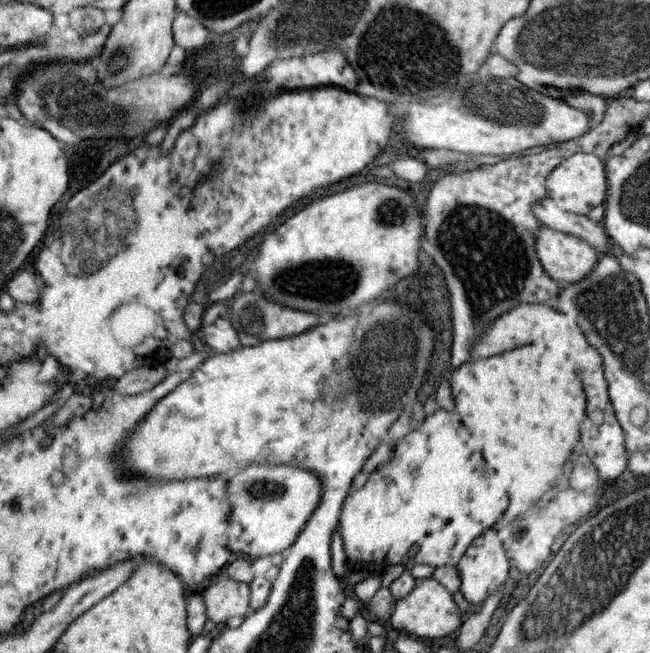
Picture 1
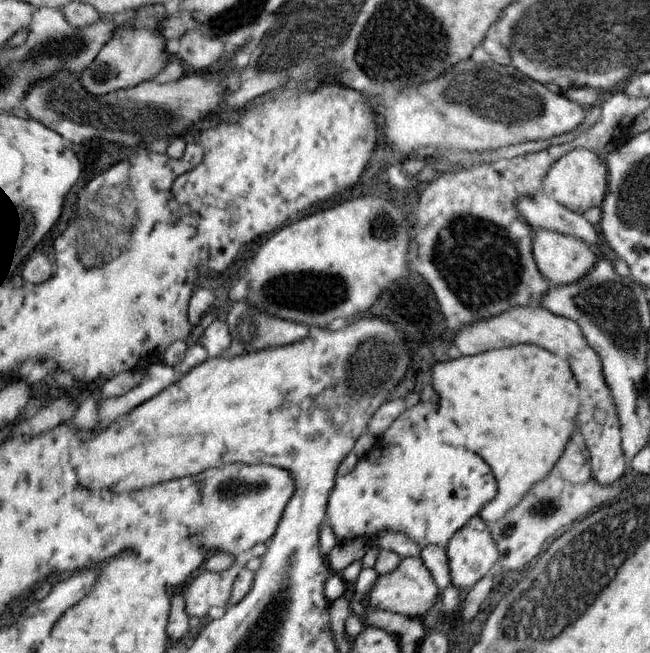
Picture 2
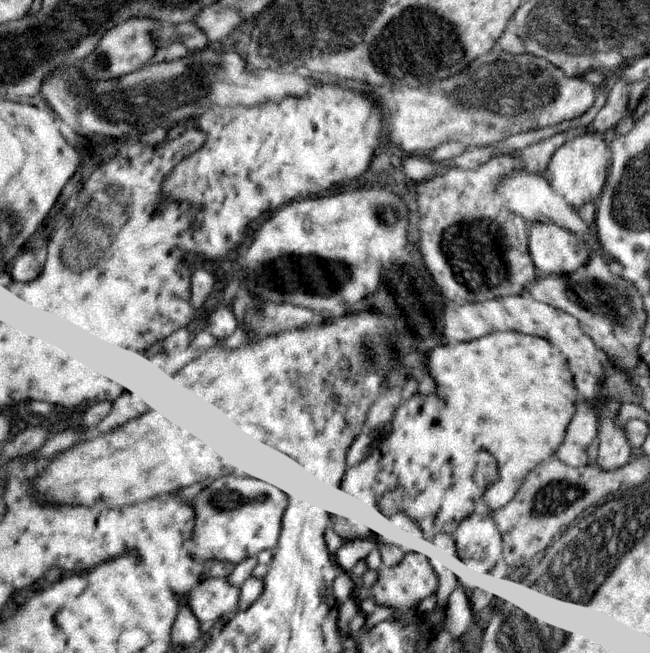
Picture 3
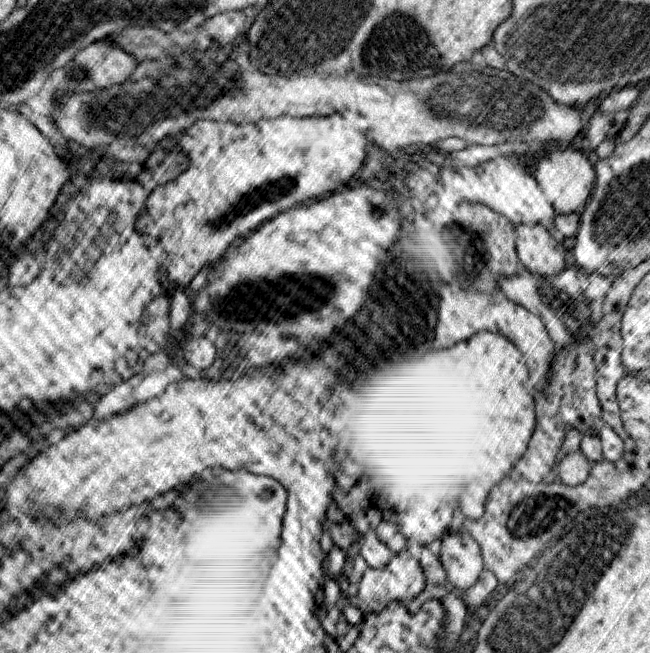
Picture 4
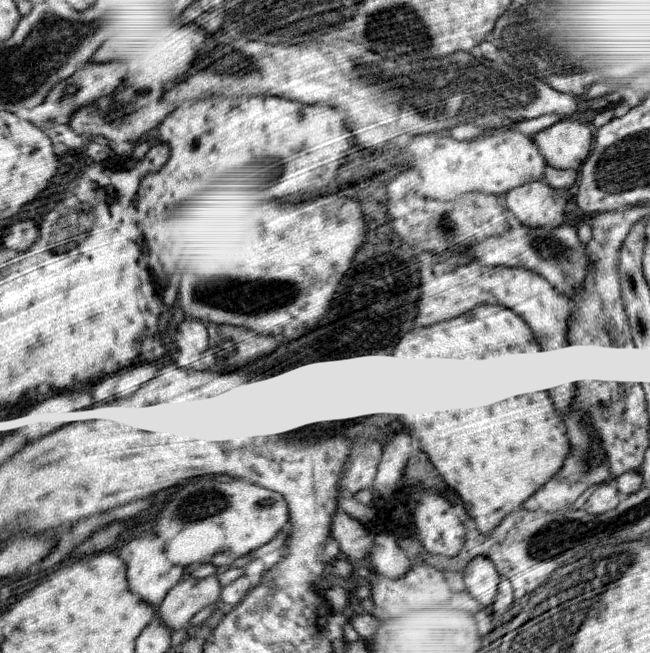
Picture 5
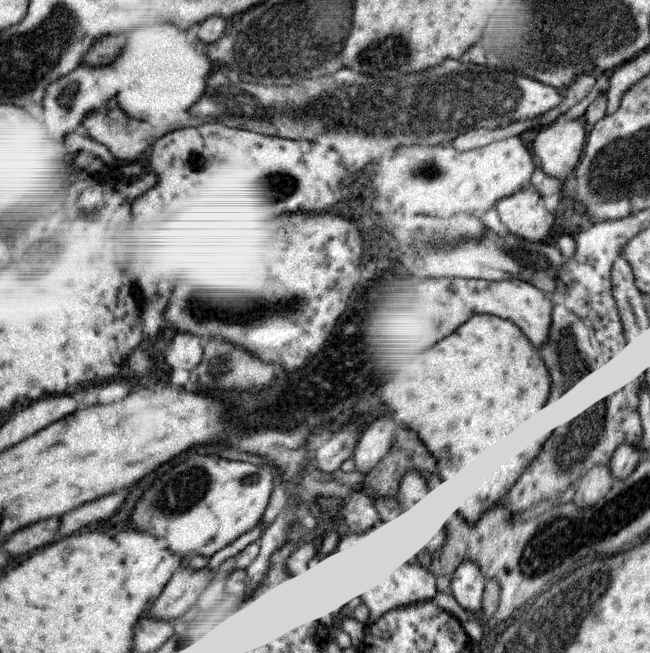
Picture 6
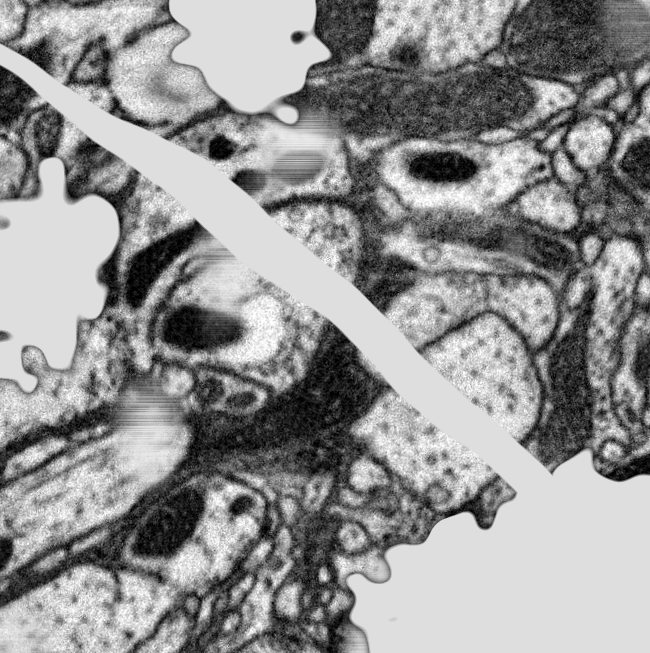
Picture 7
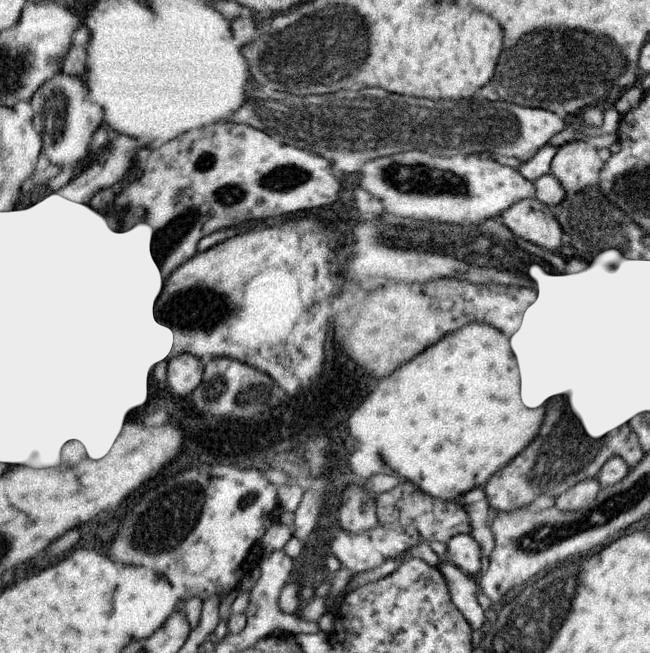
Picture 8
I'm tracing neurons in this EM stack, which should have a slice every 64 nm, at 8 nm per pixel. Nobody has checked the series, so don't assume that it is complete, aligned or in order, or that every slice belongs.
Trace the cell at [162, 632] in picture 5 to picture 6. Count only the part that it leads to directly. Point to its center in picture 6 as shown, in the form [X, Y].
[152, 634]

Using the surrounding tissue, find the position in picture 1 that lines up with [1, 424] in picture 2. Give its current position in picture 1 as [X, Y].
[9, 426]

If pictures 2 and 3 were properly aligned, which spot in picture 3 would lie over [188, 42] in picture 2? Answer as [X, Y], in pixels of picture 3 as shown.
[195, 16]

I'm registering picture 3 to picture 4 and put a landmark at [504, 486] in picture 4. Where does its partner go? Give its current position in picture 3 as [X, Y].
[528, 471]

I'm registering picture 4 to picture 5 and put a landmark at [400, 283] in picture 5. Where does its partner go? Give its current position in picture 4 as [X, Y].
[416, 291]

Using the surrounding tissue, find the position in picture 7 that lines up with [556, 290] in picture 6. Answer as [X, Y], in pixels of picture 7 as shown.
[576, 297]

